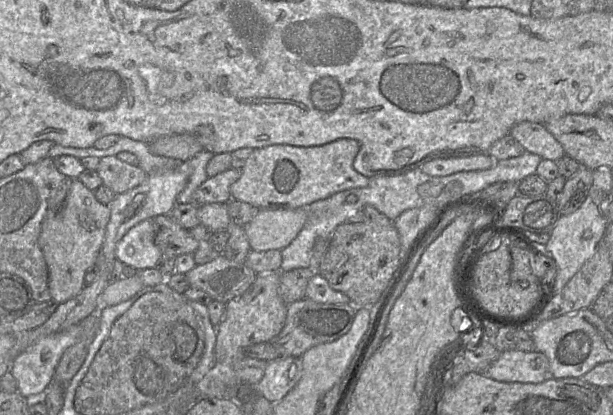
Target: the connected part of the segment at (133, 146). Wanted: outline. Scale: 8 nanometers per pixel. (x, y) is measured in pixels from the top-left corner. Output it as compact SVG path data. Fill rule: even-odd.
M120 137L113 146L104 150L96 149L93 146L89 148L73 148L53 145L47 157L54 159L58 156L69 155L78 159L91 156L101 159L103 157L115 156L122 151L133 153L138 159L138 166L147 175L167 171L180 163L172 158L153 154L149 149L148 143L126 137Z

